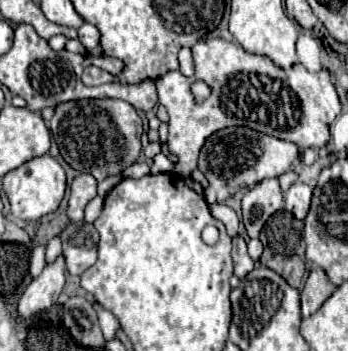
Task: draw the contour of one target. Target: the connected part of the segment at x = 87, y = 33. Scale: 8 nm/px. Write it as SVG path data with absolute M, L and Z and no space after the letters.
M85 22L79 28L79 40L87 48L87 52L97 52L99 50L99 38L101 38L101 34L99 34L99 30L93 24Z

